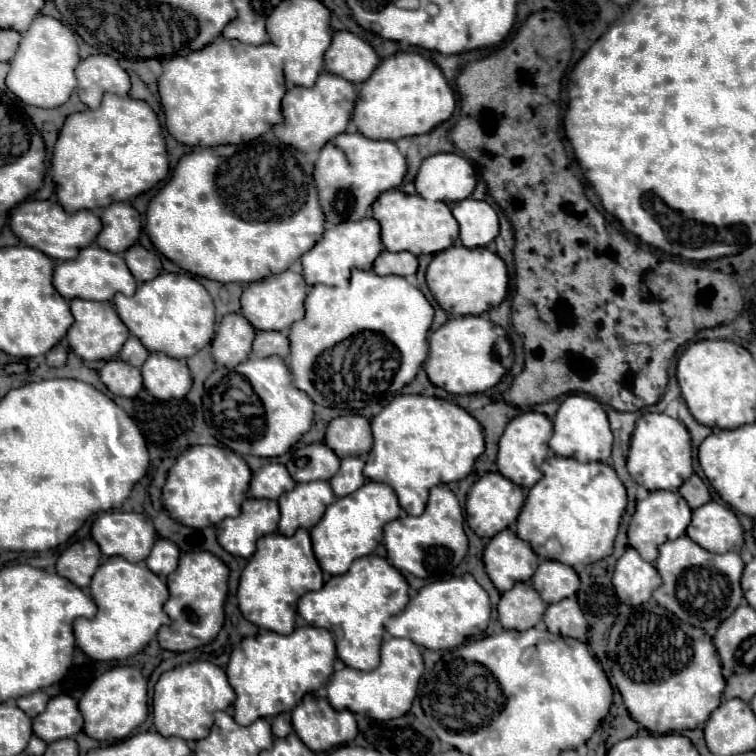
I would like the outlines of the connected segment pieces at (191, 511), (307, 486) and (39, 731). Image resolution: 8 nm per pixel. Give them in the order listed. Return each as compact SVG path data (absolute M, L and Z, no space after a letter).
M193 445L181 453L169 469L163 485L163 505L175 521L193 529L203 529L241 513L249 481L251 469L237 453L213 445Z
M327 481L297 483L293 491L287 491L279 499L279 533L293 535L299 527L311 529L321 521L325 509L335 501L335 495Z
M69 695L53 697L47 709L33 719L33 733L45 743L53 743L63 737L73 737L83 729L81 713L77 711L77 701Z

